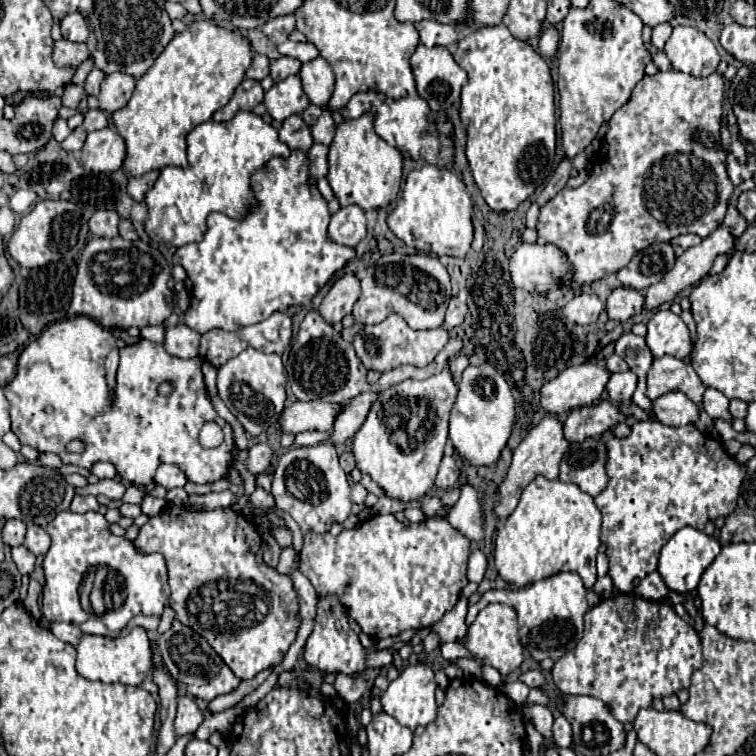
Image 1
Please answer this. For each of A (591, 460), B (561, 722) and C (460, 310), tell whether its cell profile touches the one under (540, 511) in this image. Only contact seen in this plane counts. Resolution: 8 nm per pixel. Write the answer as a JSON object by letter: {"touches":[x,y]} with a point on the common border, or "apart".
{"A":{"touches":[577,485]},"B":"apart","C":"apart"}

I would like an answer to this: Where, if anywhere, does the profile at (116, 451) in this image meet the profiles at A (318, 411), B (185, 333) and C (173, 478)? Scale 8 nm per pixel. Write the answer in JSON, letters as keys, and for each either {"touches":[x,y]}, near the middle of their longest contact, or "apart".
{"A":"apart","B":{"touches":[176,355]},"C":{"touches":[169,463]}}

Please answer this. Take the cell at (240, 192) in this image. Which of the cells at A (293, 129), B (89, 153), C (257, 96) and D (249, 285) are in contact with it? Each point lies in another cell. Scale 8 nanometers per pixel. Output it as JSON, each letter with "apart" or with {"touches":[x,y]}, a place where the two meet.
{"A":{"touches":[283,141]},"B":"apart","C":{"touches":[233,116]},"D":{"touches":[247,208]}}

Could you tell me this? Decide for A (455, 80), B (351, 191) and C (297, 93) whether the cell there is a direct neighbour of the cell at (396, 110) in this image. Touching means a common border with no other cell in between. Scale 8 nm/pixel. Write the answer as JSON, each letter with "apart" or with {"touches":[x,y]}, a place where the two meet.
{"A":{"touches":[429,106]},"B":{"touches":[375,130]},"C":"apart"}

